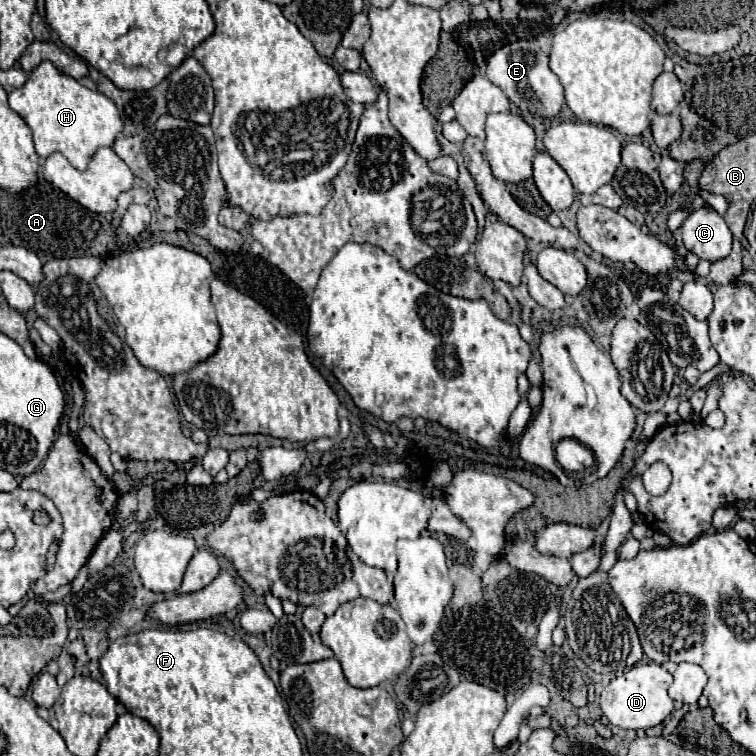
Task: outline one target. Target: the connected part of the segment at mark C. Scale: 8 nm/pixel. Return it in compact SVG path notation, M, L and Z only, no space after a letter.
M696 208L682 224L684 246L702 260L716 262L730 254L732 232L724 218L710 208Z

